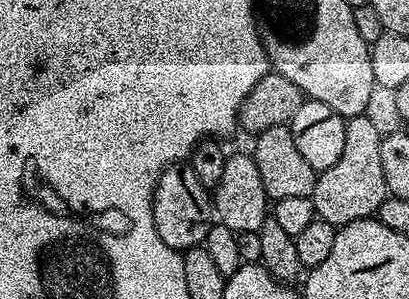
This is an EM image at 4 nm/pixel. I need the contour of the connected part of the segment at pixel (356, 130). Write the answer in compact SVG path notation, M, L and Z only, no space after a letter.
M368 115L347 118L346 144L342 146L342 155L338 158L338 163L334 163L334 167L319 170L311 199L316 216L321 221L339 227L354 223L358 219L366 219L379 214L382 203L390 195L386 187L386 175L382 175L382 129L370 118Z

